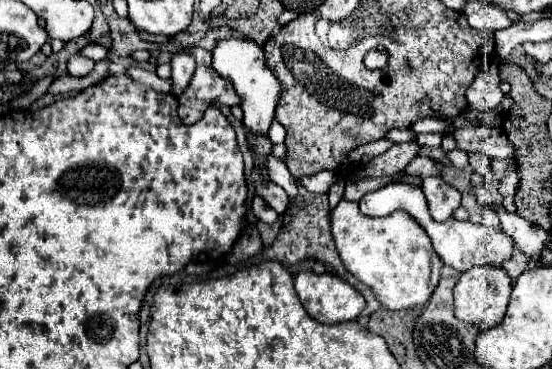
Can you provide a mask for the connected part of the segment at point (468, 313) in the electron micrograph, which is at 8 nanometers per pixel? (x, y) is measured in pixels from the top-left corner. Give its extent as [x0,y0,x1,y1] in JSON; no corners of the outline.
[453,266,513,330]

